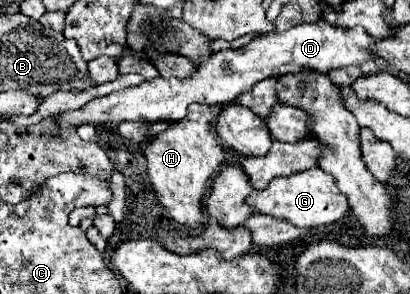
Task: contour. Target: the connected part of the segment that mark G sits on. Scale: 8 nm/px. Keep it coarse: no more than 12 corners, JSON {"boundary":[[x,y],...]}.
{"boundary":[[320,166],[276,178],[246,202],[300,228],[348,212]]}

